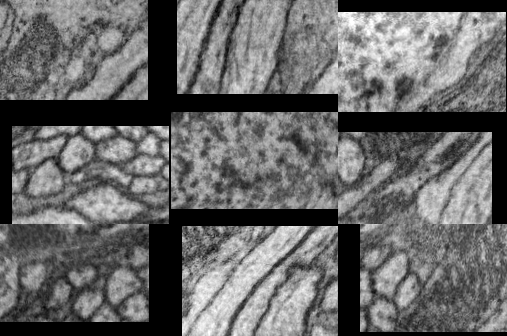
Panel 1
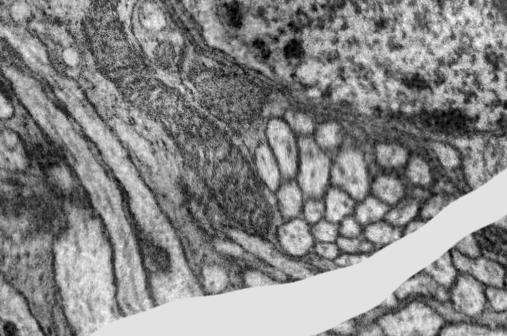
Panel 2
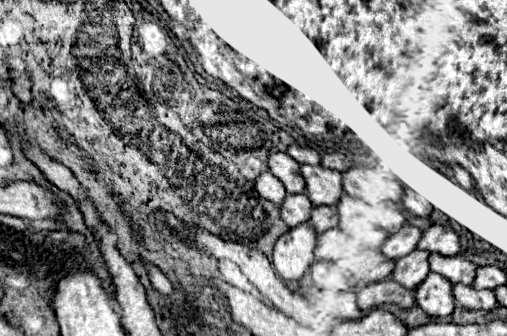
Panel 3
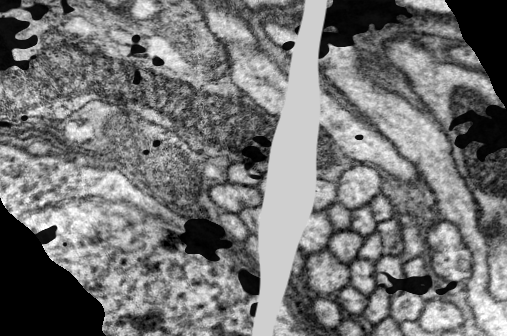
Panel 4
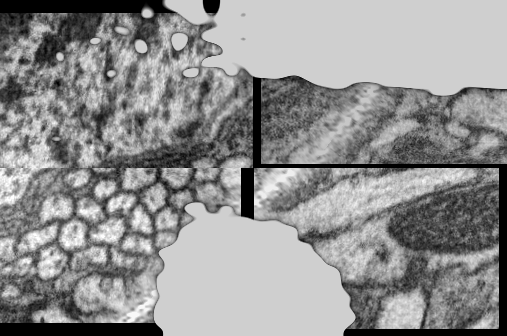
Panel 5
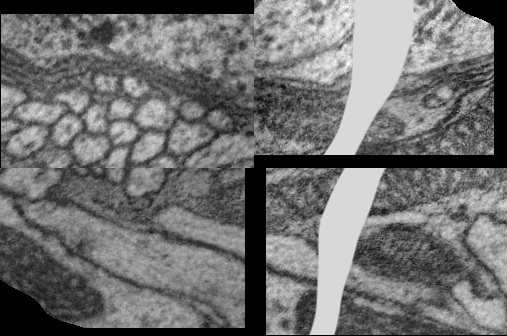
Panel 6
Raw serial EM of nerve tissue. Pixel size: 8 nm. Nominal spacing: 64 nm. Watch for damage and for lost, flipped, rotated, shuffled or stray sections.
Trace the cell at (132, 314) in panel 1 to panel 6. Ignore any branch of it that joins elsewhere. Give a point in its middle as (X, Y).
(149, 146)

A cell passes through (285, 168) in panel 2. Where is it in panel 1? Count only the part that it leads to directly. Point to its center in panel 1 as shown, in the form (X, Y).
(386, 280)

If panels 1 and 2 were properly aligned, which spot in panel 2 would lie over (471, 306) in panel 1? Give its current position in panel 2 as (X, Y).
(214, 178)

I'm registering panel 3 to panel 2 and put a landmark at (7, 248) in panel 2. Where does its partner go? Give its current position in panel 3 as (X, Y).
(1, 281)

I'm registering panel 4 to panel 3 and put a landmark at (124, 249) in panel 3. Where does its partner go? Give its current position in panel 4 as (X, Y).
(269, 28)

